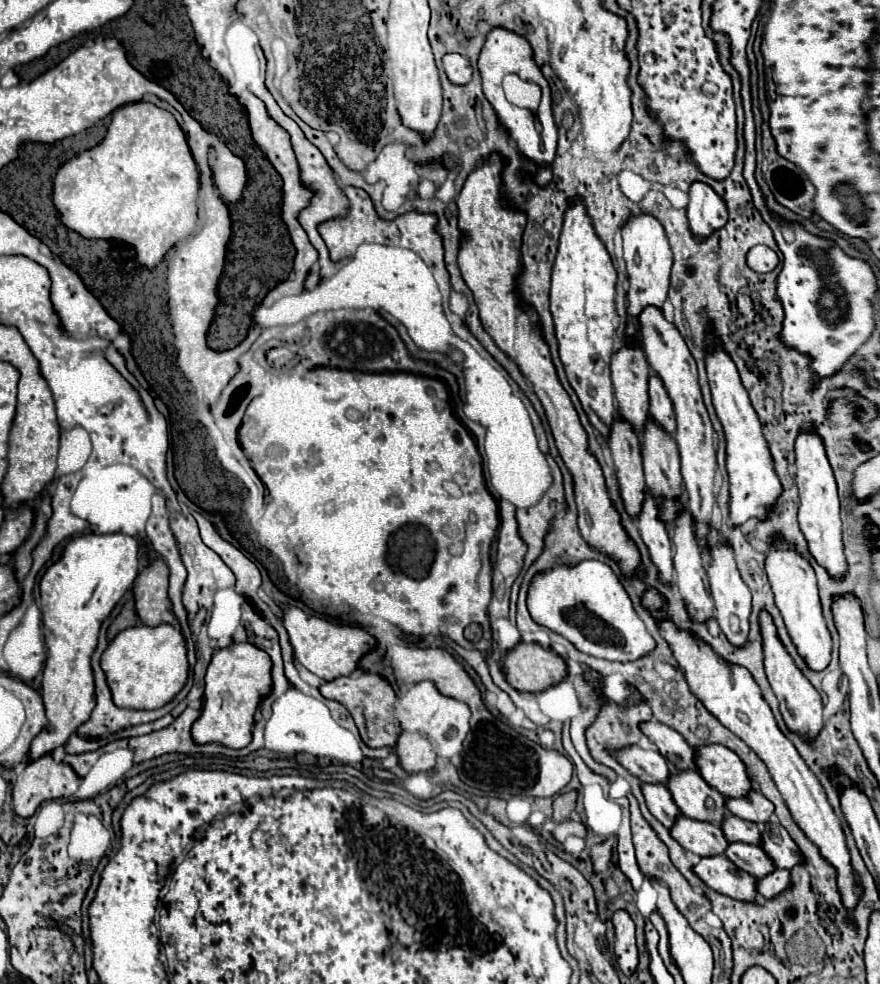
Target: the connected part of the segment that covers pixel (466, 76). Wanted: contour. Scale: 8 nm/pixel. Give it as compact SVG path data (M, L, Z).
M449 52L443 56L443 68L453 84L467 84L471 80L471 64L457 52Z

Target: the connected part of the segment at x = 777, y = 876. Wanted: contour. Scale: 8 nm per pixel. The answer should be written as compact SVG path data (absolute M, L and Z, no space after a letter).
M775 870L757 882L757 890L765 898L775 898L785 892L785 888L789 888L789 870Z

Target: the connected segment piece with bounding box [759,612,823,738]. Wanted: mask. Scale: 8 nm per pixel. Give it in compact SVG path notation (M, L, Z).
M759 612L759 628L761 628L761 638L763 638L763 654L765 654L765 674L769 678L769 684L781 704L781 716L787 724L789 730L817 736L821 726L823 726L823 704L821 704L821 696L819 692L811 686L811 682L803 676L803 672L795 666L793 658L789 656L789 652L785 650L785 646L781 644L779 636L777 636L777 626L773 624L773 618L769 616L769 612Z

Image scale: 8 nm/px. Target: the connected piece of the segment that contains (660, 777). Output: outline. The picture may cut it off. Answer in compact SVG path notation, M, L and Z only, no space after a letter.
M629 746L617 752L617 760L647 784L665 784L665 776L669 776L669 764L657 750Z

